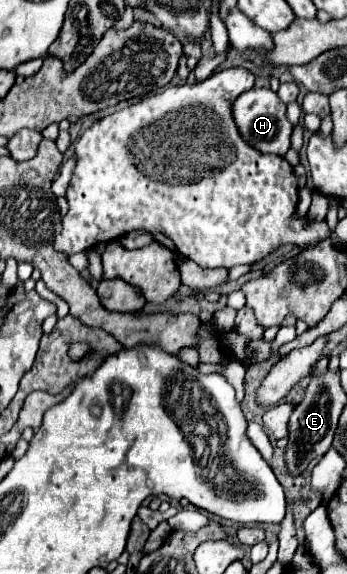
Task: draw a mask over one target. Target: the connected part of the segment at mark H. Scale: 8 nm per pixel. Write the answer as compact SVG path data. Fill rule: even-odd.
M249 89L245 91L243 95L239 95L233 105L231 105L231 111L233 111L233 119L235 119L235 125L237 129L241 131L241 137L257 151L261 153L273 153L273 155L279 155L283 157L289 149L289 137L291 137L291 123L287 121L285 117L285 105L279 101L277 93L271 91L271 89Z

